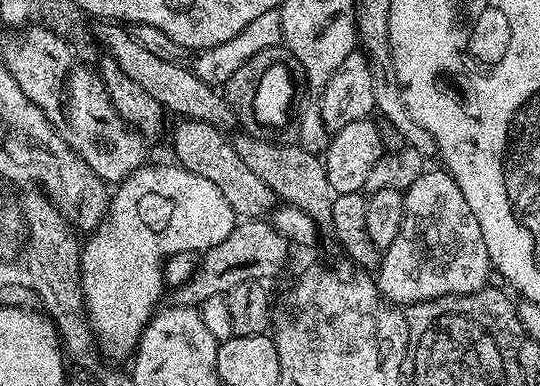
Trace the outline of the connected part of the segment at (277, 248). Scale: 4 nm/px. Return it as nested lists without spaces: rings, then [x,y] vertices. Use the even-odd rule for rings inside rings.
[[[244,219],[230,231],[222,243],[203,250],[192,279],[175,286],[175,304],[199,306],[214,295],[227,295],[234,287],[251,281],[263,282],[272,277],[288,261],[290,242],[268,219]]]

